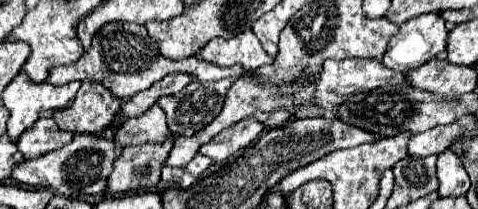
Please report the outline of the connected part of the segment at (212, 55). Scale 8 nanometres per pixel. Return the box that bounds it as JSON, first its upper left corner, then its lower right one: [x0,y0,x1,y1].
[200,32,274,70]

